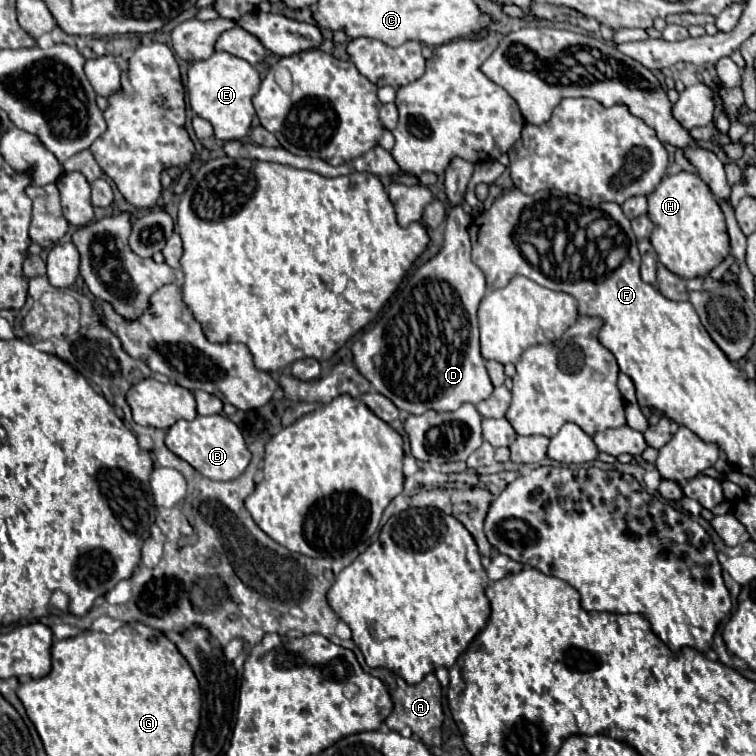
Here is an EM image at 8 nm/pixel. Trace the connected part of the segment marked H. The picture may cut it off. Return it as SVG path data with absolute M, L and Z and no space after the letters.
M679 172L673 176L665 176L659 186L647 196L647 200L649 218L655 224L651 244L667 270L681 278L707 276L729 256L725 216L713 192L697 174Z

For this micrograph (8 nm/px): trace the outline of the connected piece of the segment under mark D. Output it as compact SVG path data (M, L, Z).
M453 158L453 162L449 164L449 168L447 168L447 172L445 172L445 192L447 192L447 196L449 196L449 200L451 200L451 204L453 204L455 208L449 210L447 220L445 220L445 222L447 222L447 224L445 224L445 244L443 244L441 252L439 252L435 258L427 260L423 266L419 266L419 268L399 286L399 290L393 294L393 298L391 298L391 300L387 302L387 306L381 310L381 314L379 314L375 326L371 326L371 328L367 328L363 334L359 334L357 340L353 342L353 348L351 348L359 372L373 384L373 388L375 388L379 394L385 394L399 410L405 410L405 412L409 412L409 414L423 414L425 410L431 410L431 408L433 408L433 410L457 410L463 402L477 404L477 402L489 398L491 392L493 392L493 384L491 384L489 374L487 374L487 370L485 370L485 358L483 358L481 352L479 352L479 330L477 330L477 308L479 308L481 298L483 298L485 292L487 292L487 286L485 286L485 276L483 276L481 270L471 262L471 242L469 242L469 234L467 234L469 224L471 224L471 216L467 216L467 214L457 206L459 200L463 198L465 190L467 190L467 184L469 184L469 180L471 180L471 174L473 174L473 164L471 164L471 162L465 162L465 160L461 160L461 158Z

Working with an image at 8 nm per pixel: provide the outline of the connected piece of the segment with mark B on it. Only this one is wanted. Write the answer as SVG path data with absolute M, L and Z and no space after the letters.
M223 414L197 416L191 422L179 420L175 426L167 430L165 444L173 454L189 462L197 472L211 480L233 480L241 476L251 462L251 452L247 450L241 430Z

